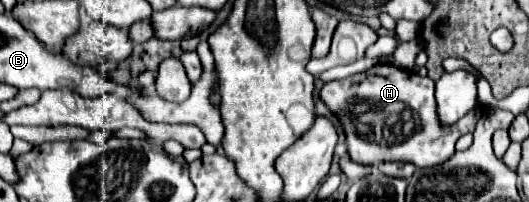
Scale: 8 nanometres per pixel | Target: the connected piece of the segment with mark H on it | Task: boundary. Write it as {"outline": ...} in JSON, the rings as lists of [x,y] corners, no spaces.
{"outline":[[[377,64],[363,74],[327,82],[321,90],[321,98],[329,106],[331,114],[335,114],[343,124],[349,156],[355,162],[373,166],[387,160],[411,162],[417,168],[443,164],[455,152],[457,138],[473,132],[483,114],[475,108],[455,124],[443,126],[437,116],[435,82],[417,72],[389,64]]]}

